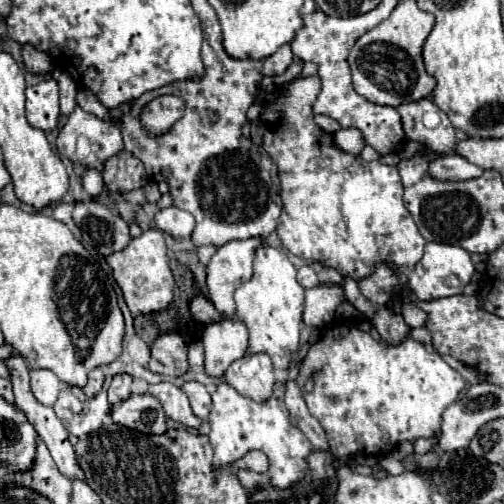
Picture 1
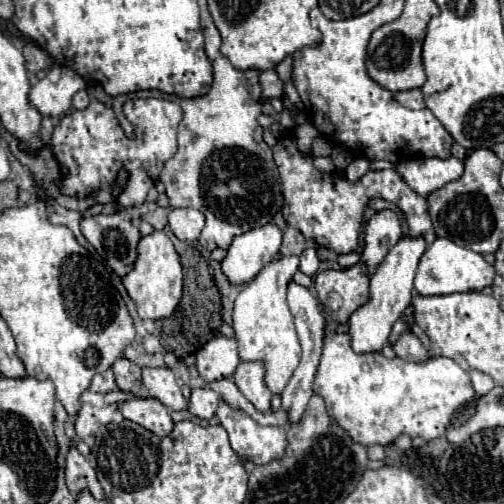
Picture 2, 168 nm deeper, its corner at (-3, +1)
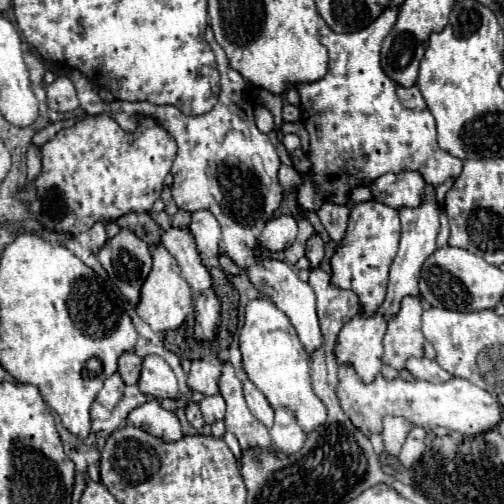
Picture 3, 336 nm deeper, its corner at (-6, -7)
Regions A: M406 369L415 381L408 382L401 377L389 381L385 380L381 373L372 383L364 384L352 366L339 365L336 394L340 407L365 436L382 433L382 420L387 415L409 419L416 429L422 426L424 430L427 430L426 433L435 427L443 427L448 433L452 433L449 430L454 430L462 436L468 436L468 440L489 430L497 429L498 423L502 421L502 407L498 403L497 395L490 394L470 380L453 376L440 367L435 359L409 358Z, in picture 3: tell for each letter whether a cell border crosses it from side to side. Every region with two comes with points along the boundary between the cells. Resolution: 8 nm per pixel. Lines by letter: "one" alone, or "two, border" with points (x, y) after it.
A: two, border (455, 377), (440, 382), (432, 382), (426, 379), (415, 380)

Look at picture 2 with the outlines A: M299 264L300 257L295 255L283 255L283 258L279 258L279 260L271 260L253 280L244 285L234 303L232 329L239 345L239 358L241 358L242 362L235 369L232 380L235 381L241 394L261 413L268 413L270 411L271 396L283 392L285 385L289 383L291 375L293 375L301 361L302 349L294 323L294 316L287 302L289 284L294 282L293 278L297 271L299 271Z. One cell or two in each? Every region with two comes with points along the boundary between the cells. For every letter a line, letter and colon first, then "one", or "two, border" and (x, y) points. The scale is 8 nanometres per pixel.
A: two, border (242, 361), (259, 360), (264, 365), (264, 383), (273, 394)

